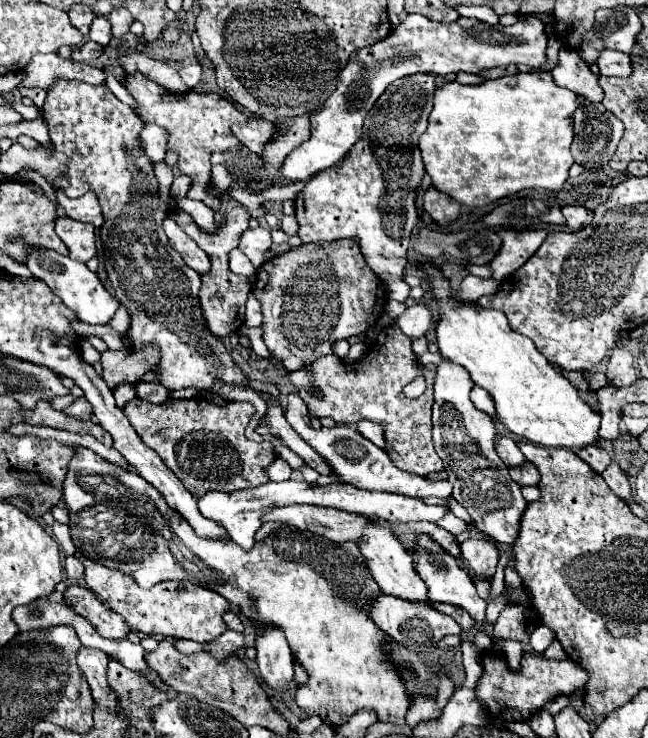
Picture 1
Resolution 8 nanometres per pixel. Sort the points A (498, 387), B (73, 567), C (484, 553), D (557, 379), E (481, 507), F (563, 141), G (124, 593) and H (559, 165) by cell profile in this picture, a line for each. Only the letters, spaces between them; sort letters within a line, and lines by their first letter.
A D
B
C
E
F H
G

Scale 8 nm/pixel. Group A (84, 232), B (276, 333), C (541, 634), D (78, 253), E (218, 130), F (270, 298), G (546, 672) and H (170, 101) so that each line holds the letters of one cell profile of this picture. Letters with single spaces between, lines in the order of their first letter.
A D
B F
C
E H
G

